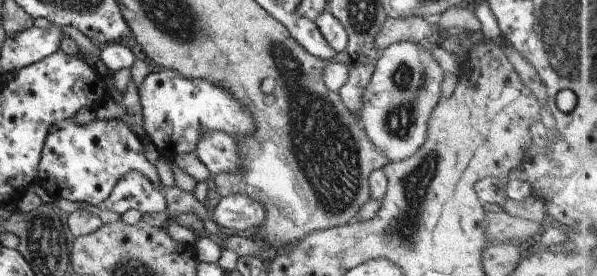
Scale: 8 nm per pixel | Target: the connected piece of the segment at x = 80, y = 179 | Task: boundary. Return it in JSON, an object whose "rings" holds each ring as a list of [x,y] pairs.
{"rings":[[[63,119],[53,125],[53,129],[48,135],[41,153],[39,167],[37,169],[38,178],[36,184],[46,188],[55,198],[66,199],[72,202],[89,203],[99,206],[105,202],[111,191],[129,172],[139,172],[149,179],[150,183],[163,191],[158,172],[154,165],[150,164],[145,157],[144,145],[141,140],[131,131],[122,120],[101,121],[95,119],[87,125],[78,125],[74,119]]]}

